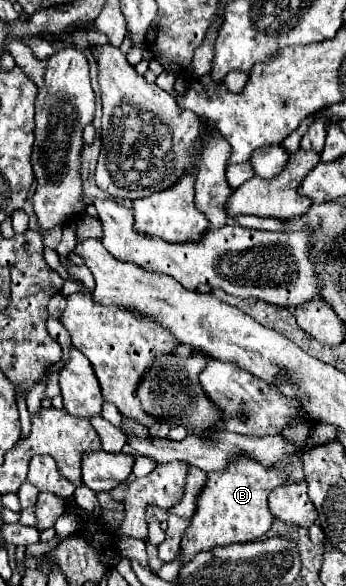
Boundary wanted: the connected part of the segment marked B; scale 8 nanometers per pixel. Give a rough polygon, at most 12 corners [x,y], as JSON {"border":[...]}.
{"border":[[237,458],[213,472],[183,562],[263,536],[283,470]]}

